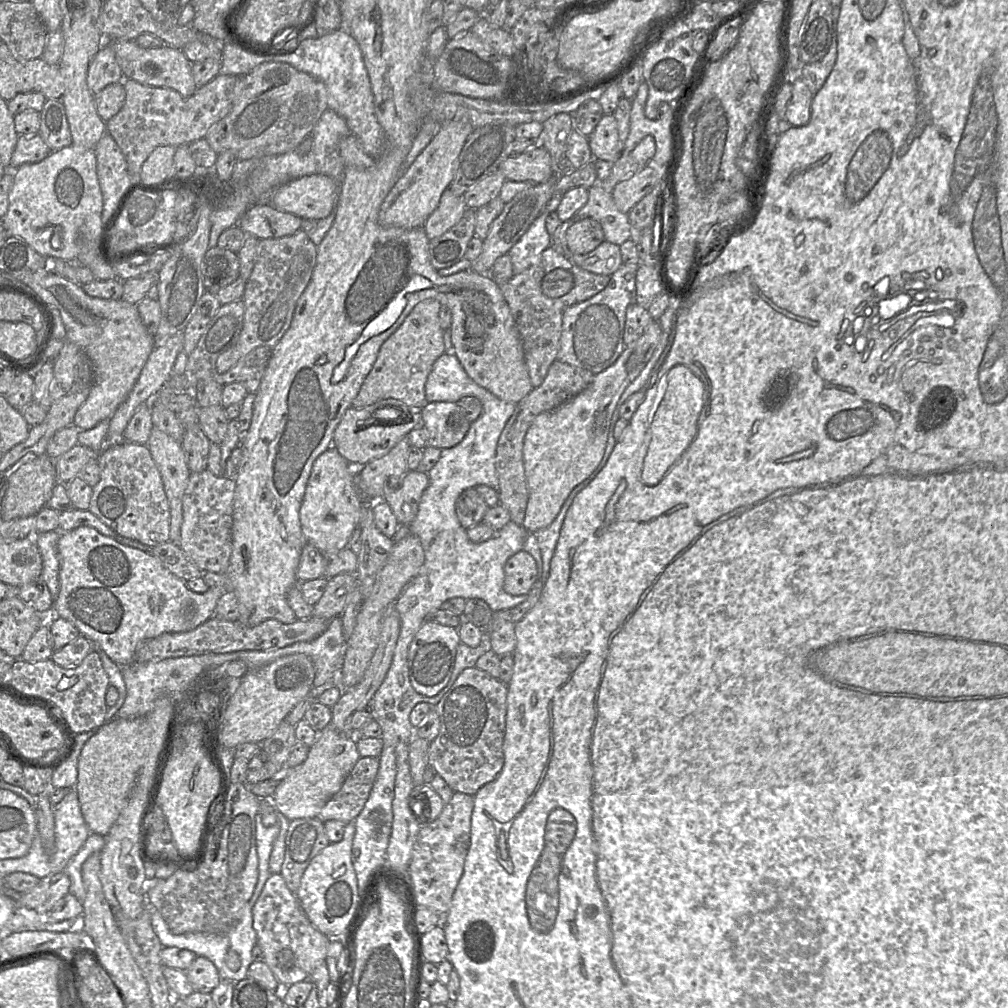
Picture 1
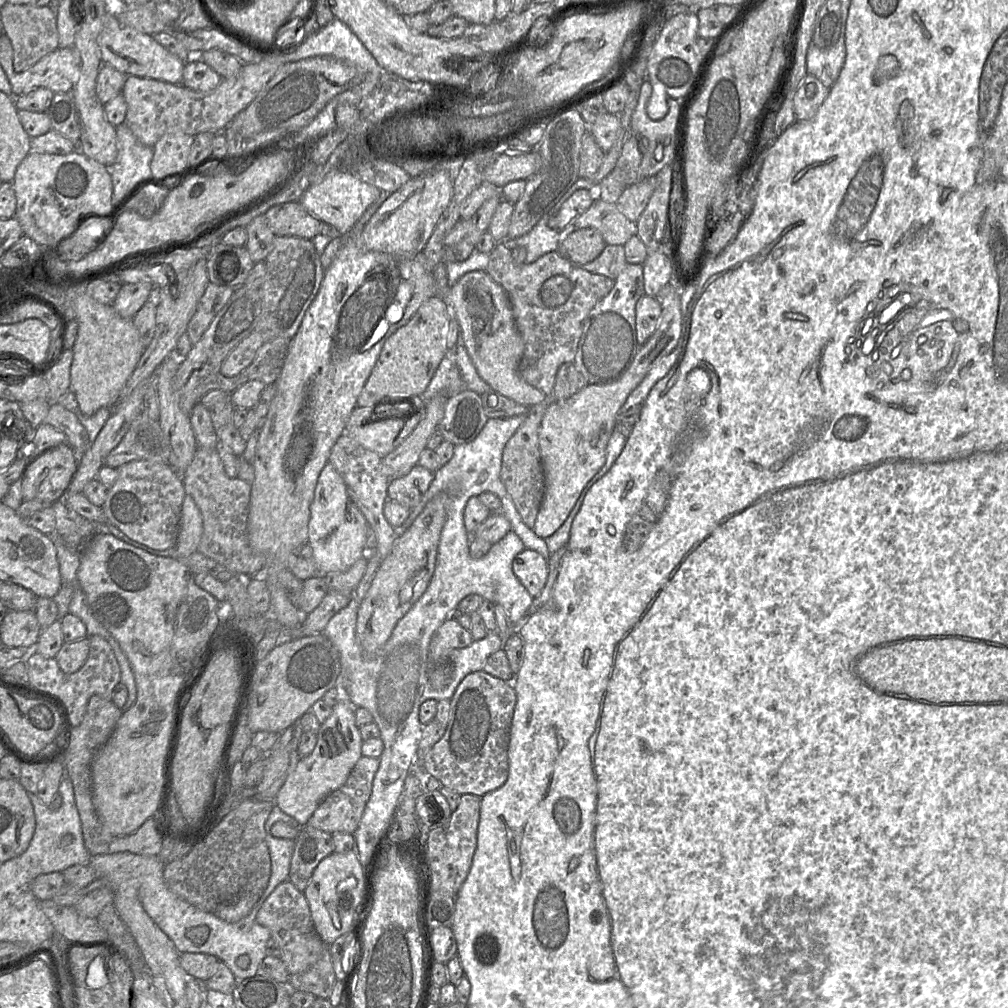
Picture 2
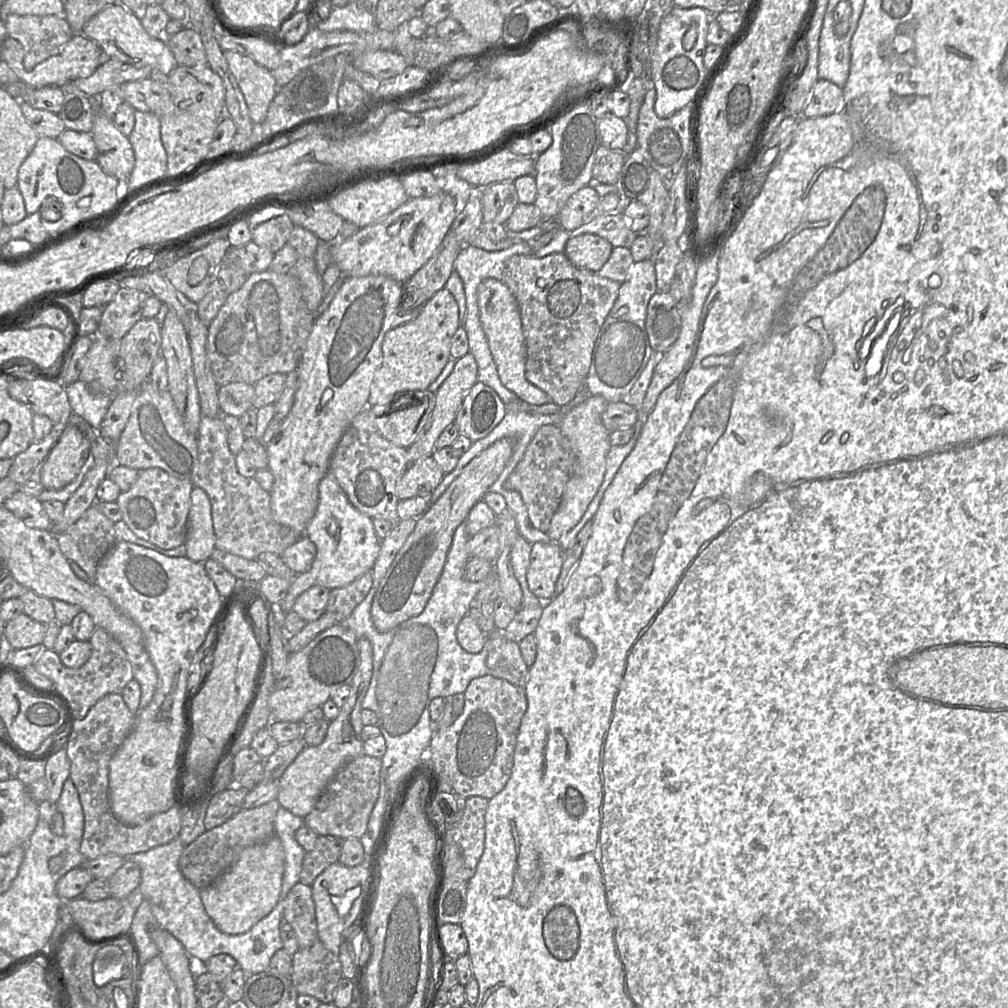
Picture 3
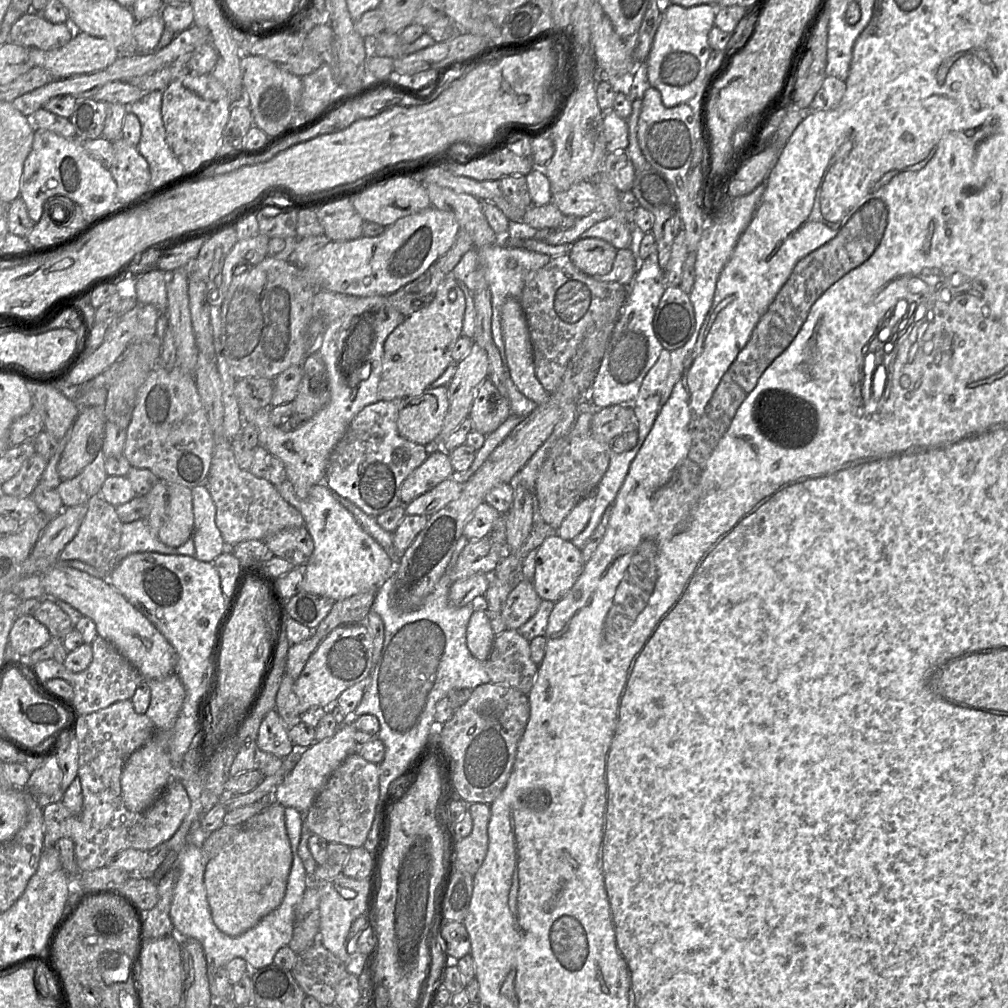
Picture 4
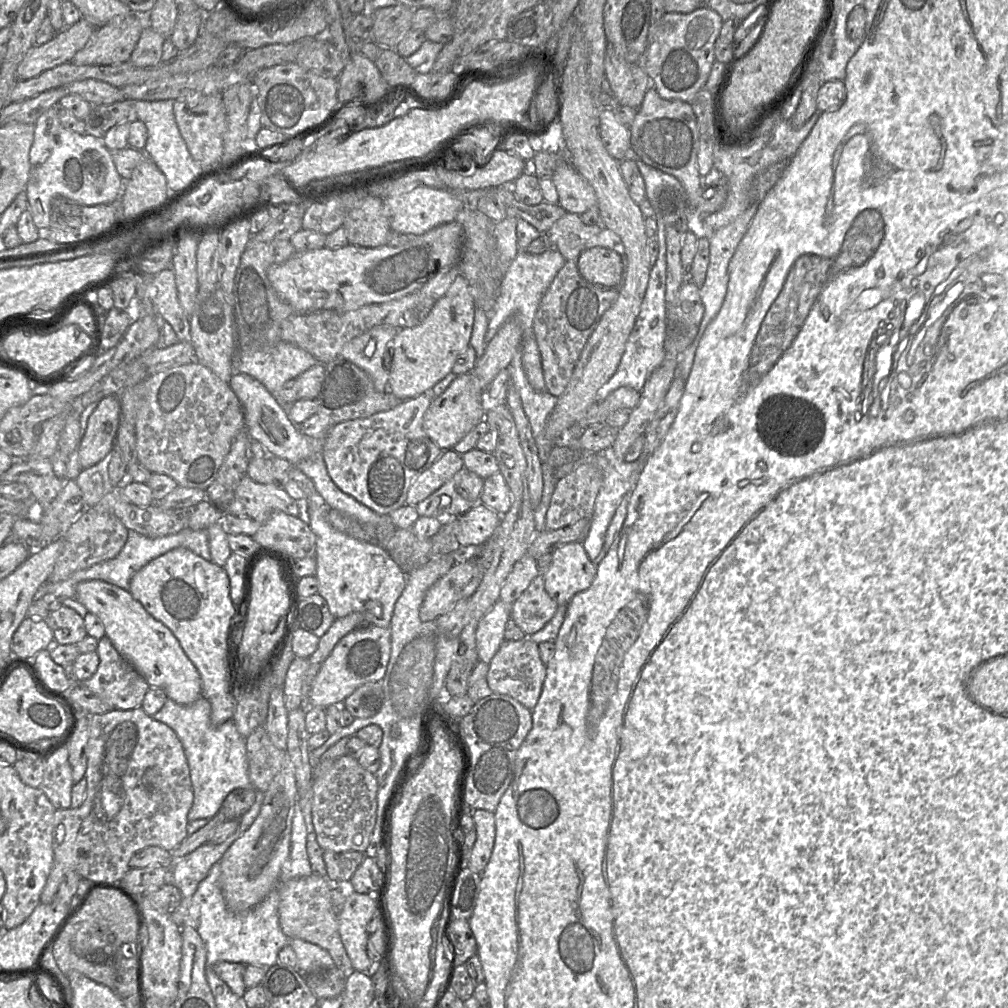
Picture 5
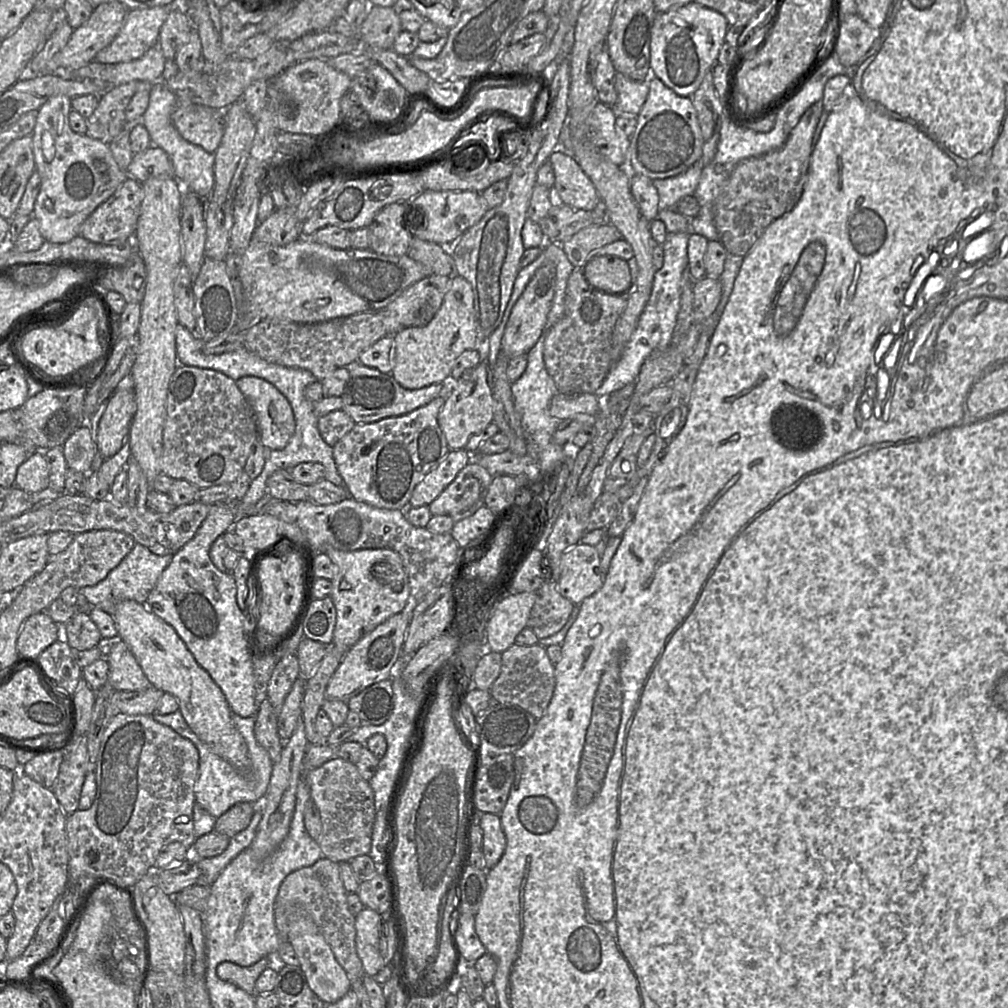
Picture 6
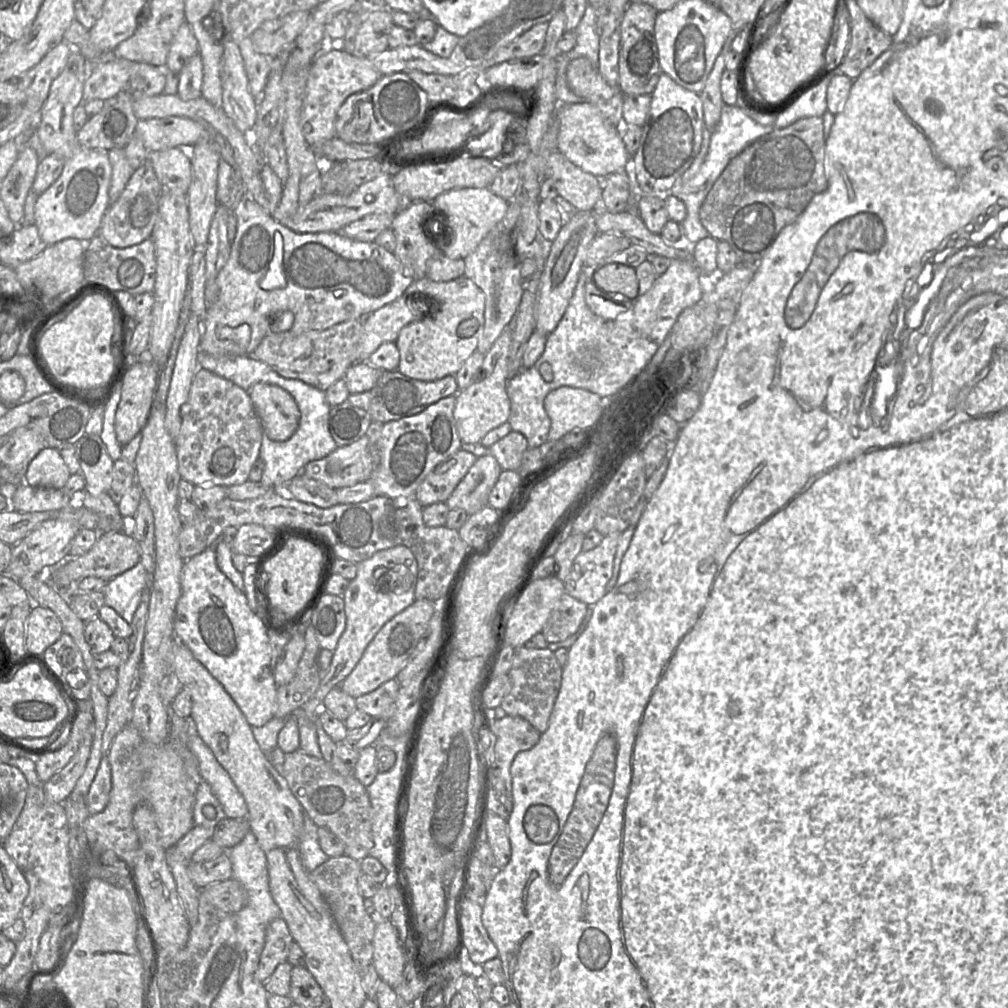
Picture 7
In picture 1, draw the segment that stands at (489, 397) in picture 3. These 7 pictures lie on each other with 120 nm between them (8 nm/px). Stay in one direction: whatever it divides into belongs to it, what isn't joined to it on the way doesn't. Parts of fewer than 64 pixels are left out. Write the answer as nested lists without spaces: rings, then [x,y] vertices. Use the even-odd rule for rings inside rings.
[[[426,402],[420,409],[422,426],[429,433],[429,445],[439,449],[460,443],[471,423],[456,402]]]

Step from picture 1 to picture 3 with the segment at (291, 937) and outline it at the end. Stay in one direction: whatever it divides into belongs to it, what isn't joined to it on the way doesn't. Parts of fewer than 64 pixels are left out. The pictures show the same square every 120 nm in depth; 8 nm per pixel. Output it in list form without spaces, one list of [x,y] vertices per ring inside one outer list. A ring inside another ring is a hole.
[[[298,882],[291,888],[284,900],[283,918],[294,930],[300,949],[320,941],[311,886]]]

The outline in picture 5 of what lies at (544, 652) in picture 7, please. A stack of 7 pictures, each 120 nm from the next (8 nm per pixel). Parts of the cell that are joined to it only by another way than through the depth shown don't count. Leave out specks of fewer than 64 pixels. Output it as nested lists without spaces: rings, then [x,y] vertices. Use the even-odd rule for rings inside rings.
[[[524,638],[517,641],[504,640],[489,663],[486,680],[493,693],[512,697],[533,710],[541,695],[545,677],[546,666],[540,659],[538,645]]]

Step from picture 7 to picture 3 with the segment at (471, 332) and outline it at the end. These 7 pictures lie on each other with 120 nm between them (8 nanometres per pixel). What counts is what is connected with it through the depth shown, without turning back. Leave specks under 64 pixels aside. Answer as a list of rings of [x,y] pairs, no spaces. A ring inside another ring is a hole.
[[[442,288],[412,321],[386,332],[382,342],[382,362],[371,384],[367,407],[388,403],[400,395],[397,393],[428,389],[451,358],[451,339],[459,327],[458,303],[446,288]]]

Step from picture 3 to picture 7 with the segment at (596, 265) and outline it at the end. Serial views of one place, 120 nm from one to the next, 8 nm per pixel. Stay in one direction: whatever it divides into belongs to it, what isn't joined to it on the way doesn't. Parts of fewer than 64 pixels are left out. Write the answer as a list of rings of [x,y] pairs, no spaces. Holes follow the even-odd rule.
[[[610,263],[596,269],[594,283],[608,293],[621,294],[634,302],[639,296],[639,281],[636,270],[625,264]]]

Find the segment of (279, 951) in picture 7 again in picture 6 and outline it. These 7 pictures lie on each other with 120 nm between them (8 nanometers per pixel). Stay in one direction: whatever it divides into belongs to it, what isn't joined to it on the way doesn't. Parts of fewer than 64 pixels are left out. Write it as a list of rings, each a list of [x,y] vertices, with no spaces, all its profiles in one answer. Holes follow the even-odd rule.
[[[278,952],[271,953],[251,966],[242,967],[232,962],[222,962],[216,972],[220,979],[230,982],[251,995],[255,995],[255,983],[260,974],[269,968],[269,964],[282,961]]]

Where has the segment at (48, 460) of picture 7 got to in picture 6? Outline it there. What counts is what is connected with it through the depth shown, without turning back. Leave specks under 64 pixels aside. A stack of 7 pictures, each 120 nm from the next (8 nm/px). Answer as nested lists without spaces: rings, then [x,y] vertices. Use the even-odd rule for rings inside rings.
[[[43,451],[29,453],[27,459],[18,467],[15,485],[29,493],[48,487],[49,464]]]

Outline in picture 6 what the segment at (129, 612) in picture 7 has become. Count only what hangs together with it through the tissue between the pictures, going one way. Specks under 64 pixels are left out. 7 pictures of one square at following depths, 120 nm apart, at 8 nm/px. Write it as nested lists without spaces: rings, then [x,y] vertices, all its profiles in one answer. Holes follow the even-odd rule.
[[[135,543],[129,554],[115,567],[107,577],[93,586],[79,588],[92,607],[100,608],[110,615],[115,611],[116,605],[124,600],[134,600],[144,604],[155,588],[162,572],[171,563],[173,555],[157,555],[142,544]]]

